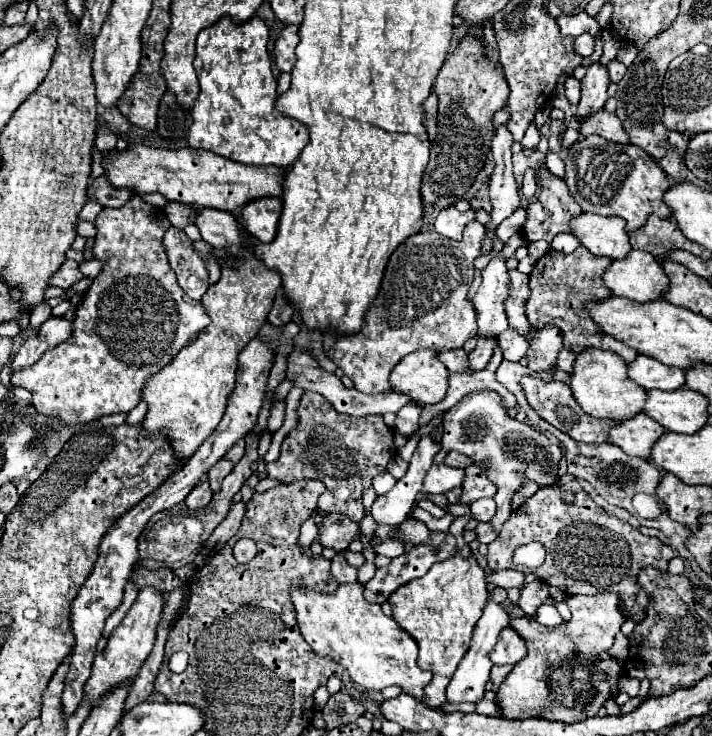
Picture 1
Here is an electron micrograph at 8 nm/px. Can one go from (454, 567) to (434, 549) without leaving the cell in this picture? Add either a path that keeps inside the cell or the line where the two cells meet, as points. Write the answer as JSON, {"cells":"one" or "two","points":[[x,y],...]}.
{"cells":"two","points":[[388,601],[389,596],[400,589],[401,586],[425,576],[433,564],[448,560],[458,553]]}

